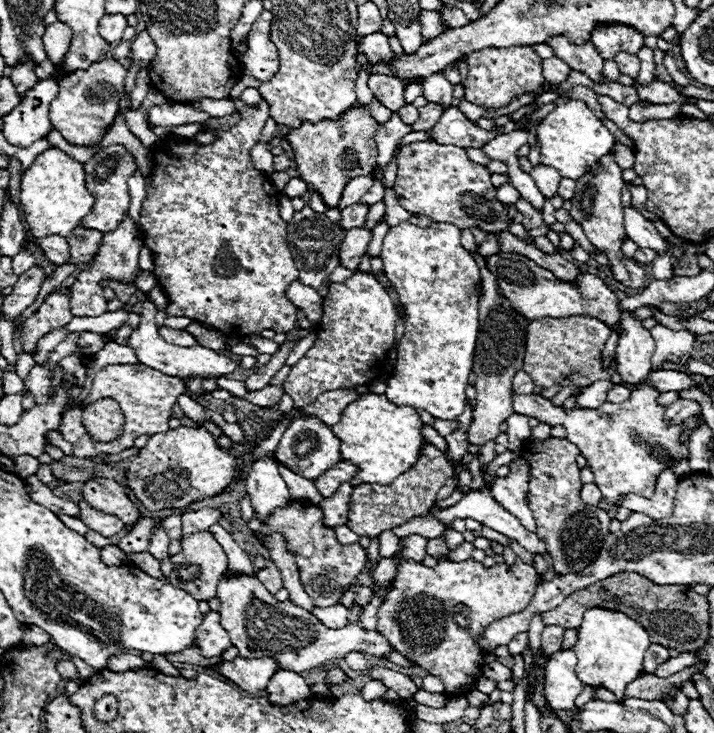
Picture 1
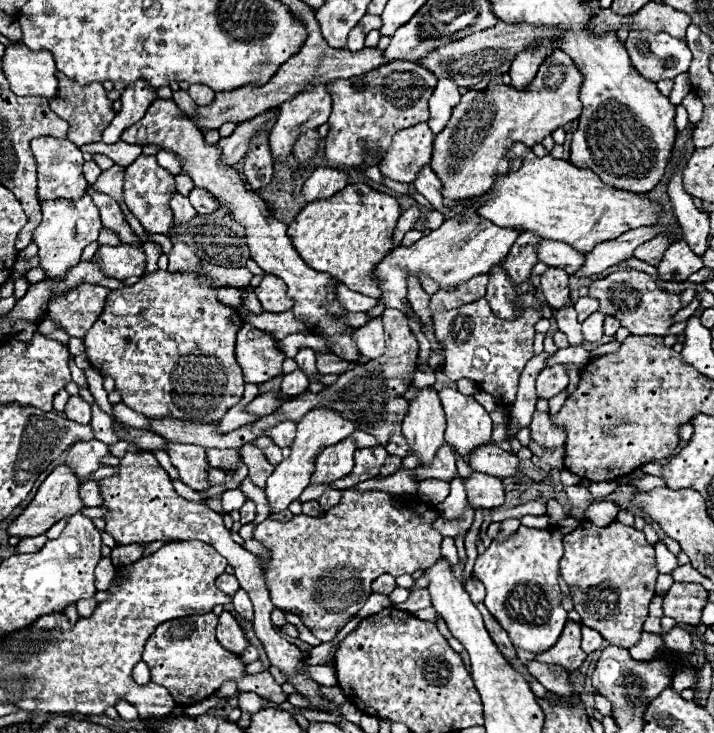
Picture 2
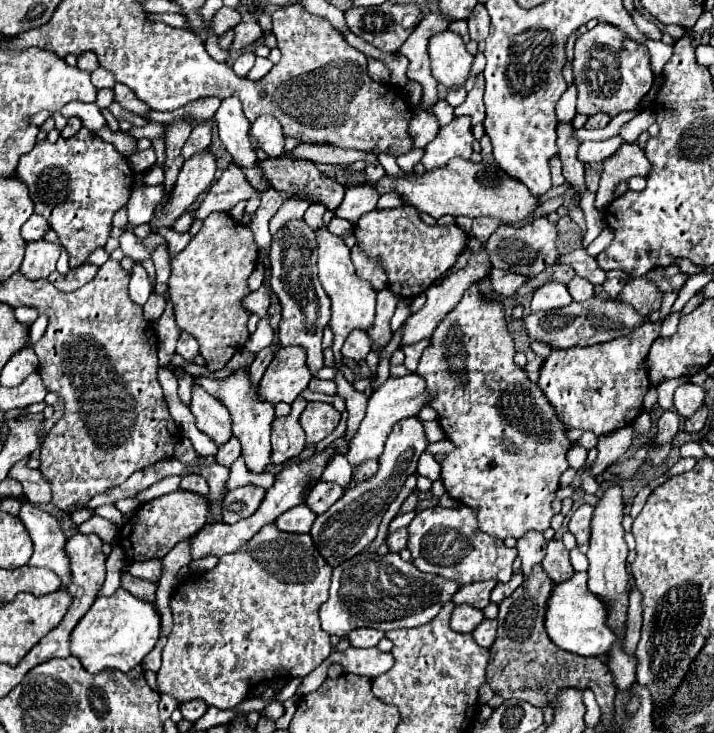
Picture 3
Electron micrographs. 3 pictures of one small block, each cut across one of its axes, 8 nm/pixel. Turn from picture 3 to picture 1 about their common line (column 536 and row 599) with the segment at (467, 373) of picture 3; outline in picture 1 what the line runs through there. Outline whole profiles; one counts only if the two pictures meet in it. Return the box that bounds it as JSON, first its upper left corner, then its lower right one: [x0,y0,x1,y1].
[376,558,536,696]

